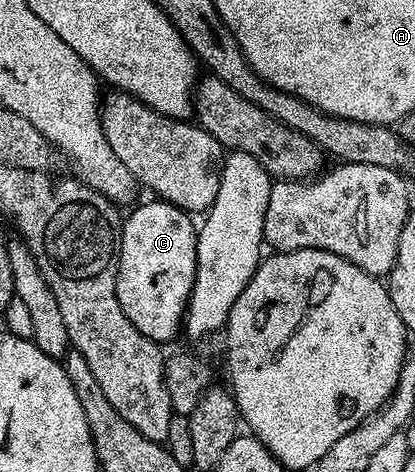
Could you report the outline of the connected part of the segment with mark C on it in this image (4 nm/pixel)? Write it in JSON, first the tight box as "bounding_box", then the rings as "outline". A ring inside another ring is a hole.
{"bounding_box":[116,200,198,343],"outline":[[[151,200],[145,205],[137,204],[137,209],[123,218],[116,266],[116,294],[126,319],[130,319],[146,339],[165,343],[182,333],[182,322],[196,278],[198,229],[193,218],[183,209],[168,201]]]}

